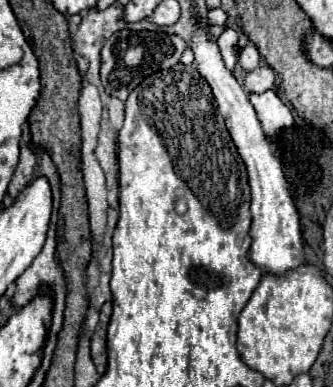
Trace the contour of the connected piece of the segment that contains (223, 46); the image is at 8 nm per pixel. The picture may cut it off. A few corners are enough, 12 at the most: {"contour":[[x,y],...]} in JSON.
{"contour":[[233,28],[217,38],[219,52],[227,70],[233,70],[239,54]]}

